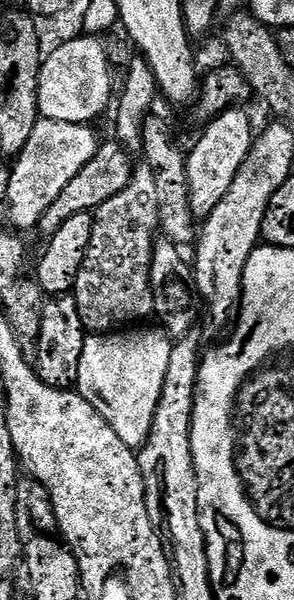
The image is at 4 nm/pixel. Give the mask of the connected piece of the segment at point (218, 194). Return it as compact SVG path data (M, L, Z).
M229 107L225 113L207 122L204 134L196 141L196 146L187 154L189 177L189 207L196 219L205 219L214 207L226 196L234 177L246 160L254 140L252 121L243 113L243 108Z

